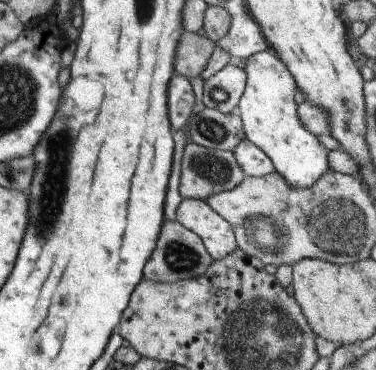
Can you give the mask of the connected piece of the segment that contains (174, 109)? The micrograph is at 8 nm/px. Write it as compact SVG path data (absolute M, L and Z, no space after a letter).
M172 76L170 84L168 84L168 92L166 92L166 102L168 102L168 120L170 120L170 128L176 132L182 126L185 126L188 115L194 104L194 96L192 95L192 87L186 77Z

